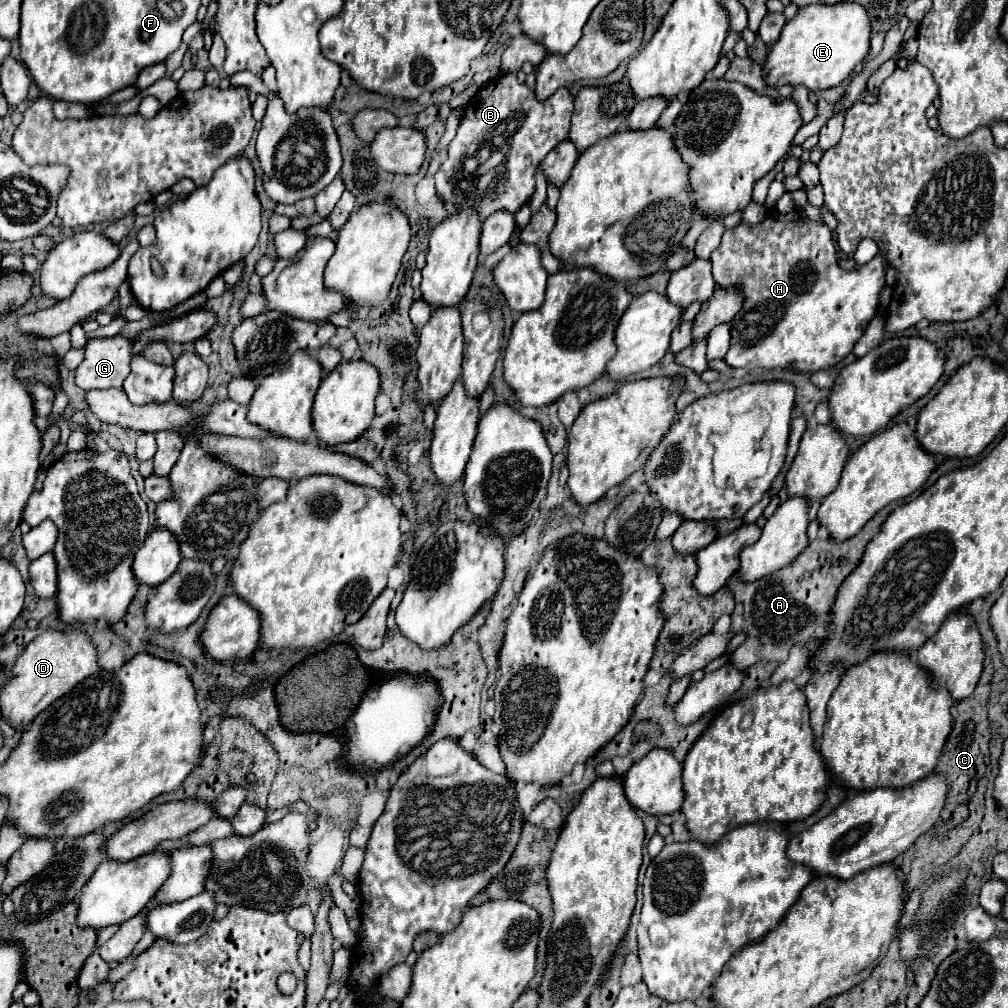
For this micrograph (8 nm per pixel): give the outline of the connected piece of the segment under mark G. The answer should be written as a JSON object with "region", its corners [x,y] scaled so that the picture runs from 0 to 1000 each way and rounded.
{"region":[[[125,332],[89,336],[85,354],[75,366],[75,382],[89,386],[121,386],[129,368],[133,338]]]}

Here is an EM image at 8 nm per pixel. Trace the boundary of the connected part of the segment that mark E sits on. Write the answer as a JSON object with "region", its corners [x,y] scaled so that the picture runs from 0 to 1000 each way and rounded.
{"region":[[[837,1],[829,5],[810,3],[794,7],[792,13],[778,25],[776,35],[762,53],[758,80],[764,86],[800,84],[804,90],[829,86],[859,59],[863,51],[863,37],[863,17],[853,3]]]}

